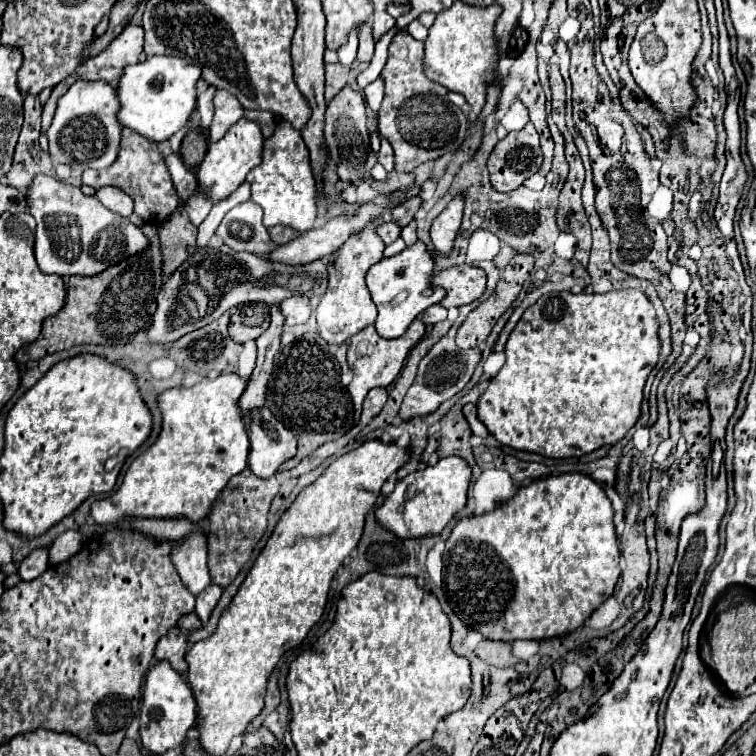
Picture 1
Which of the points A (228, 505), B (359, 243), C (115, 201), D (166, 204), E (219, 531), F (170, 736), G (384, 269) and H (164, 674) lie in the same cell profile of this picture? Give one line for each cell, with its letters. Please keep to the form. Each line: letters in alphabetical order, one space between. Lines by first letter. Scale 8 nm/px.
A E
B
C
D
F H
G

